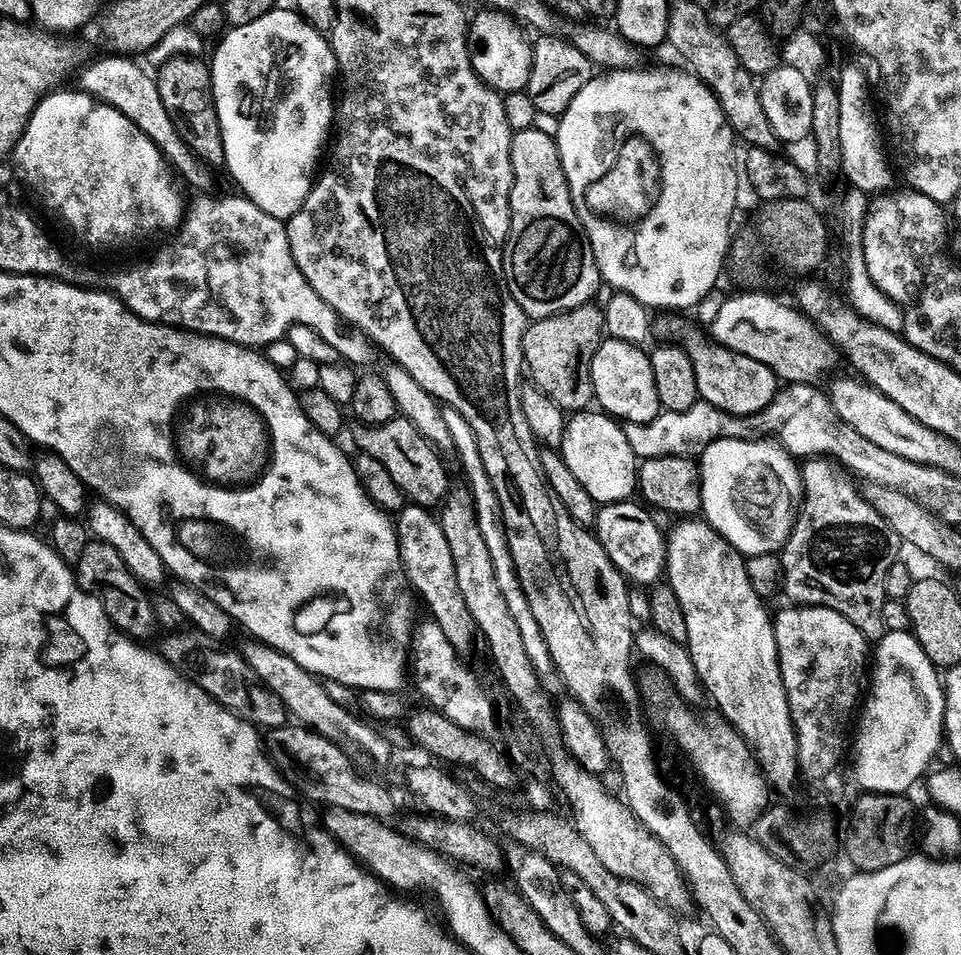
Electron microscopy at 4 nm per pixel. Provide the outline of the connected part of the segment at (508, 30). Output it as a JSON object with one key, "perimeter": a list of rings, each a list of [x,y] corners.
{"perimeter":[[[487,6],[481,8],[481,12],[471,13],[468,22],[468,53],[473,70],[480,81],[495,92],[525,91],[532,65],[532,44],[524,41],[525,29],[505,12]]]}

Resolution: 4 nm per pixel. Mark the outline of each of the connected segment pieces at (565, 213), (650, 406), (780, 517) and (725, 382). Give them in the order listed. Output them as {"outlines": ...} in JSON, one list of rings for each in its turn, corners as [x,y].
{"outlines":[[[[533,127],[513,132],[510,142],[510,166],[512,189],[510,226],[504,243],[504,277],[514,302],[518,302],[518,306],[528,318],[553,316],[589,303],[593,299],[596,287],[601,287],[600,271],[596,265],[594,250],[590,246],[582,222],[574,210],[574,202],[570,198],[555,136],[542,134]]],[[[604,338],[590,362],[595,403],[625,425],[630,422],[650,422],[650,418],[662,410],[658,402],[658,390],[654,387],[654,370],[650,370],[650,355],[644,350],[638,344]]],[[[726,438],[725,440],[715,440],[714,442],[710,442],[710,446],[706,446],[706,450],[700,453],[698,457],[698,467],[700,470],[700,507],[703,519],[708,521],[709,526],[718,534],[722,534],[722,538],[726,538],[726,542],[730,542],[730,546],[737,548],[741,556],[745,558],[758,554],[779,553],[780,549],[784,547],[784,542],[792,529],[792,523],[796,521],[798,505],[802,495],[800,471],[794,457],[779,442],[772,438],[765,438],[763,440]]],[[[715,342],[708,344],[695,352],[692,359],[700,399],[735,416],[749,416],[750,413],[764,409],[780,388],[775,373],[766,364],[754,358],[727,350]]]]}

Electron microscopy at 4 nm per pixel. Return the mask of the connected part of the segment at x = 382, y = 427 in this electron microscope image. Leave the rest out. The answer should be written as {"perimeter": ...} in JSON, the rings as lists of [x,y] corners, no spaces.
{"perimeter":[[[397,414],[394,419],[385,424],[360,426],[357,429],[357,449],[370,454],[370,458],[378,458],[378,462],[382,462],[386,470],[390,470],[390,478],[398,482],[398,486],[411,503],[432,510],[449,495],[448,472],[444,469],[445,461],[433,447],[433,443],[424,437],[407,417]]]}

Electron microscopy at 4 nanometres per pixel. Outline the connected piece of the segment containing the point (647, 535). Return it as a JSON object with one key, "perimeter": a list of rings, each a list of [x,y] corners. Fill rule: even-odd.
{"perimeter":[[[629,498],[599,505],[596,509],[594,535],[606,550],[612,565],[624,575],[625,580],[633,585],[656,586],[661,583],[666,572],[668,559],[666,536],[663,531],[660,533],[655,518],[651,516],[653,513],[643,503],[635,504],[634,501],[635,499]]]}

